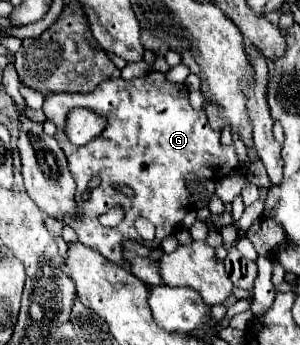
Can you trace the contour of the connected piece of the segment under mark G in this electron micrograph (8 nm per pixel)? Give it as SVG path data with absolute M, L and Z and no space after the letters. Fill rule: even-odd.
M148 72L146 76L132 78L132 80L122 80L122 78L104 80L90 94L68 94L68 92L46 94L42 110L44 110L46 118L58 126L56 140L68 158L70 172L78 186L76 202L78 202L84 218L78 224L74 222L70 226L76 230L78 240L82 244L98 250L110 262L114 262L126 270L130 270L130 264L126 264L126 260L122 256L124 242L126 240L140 242L140 236L134 228L134 222L138 218L146 218L156 226L156 246L160 246L160 242L166 236L176 232L176 228L182 224L182 220L188 212L188 192L184 186L184 178L188 174L201 174L201 177L216 182L228 174L232 174L238 168L234 146L228 146L228 148L220 146L220 132L214 132L210 128L208 118L202 110L198 112L190 106L186 86L170 84L162 72ZM74 108L90 108L92 112L98 112L98 116L102 116L102 120L106 120L106 128L86 146L74 146L74 144L70 144L70 140L66 140L66 132L64 132L66 116ZM82 186L94 186L94 188L90 188L88 200L82 198ZM114 206L124 208L124 220L114 228L104 228L98 222L98 216L108 212Z

